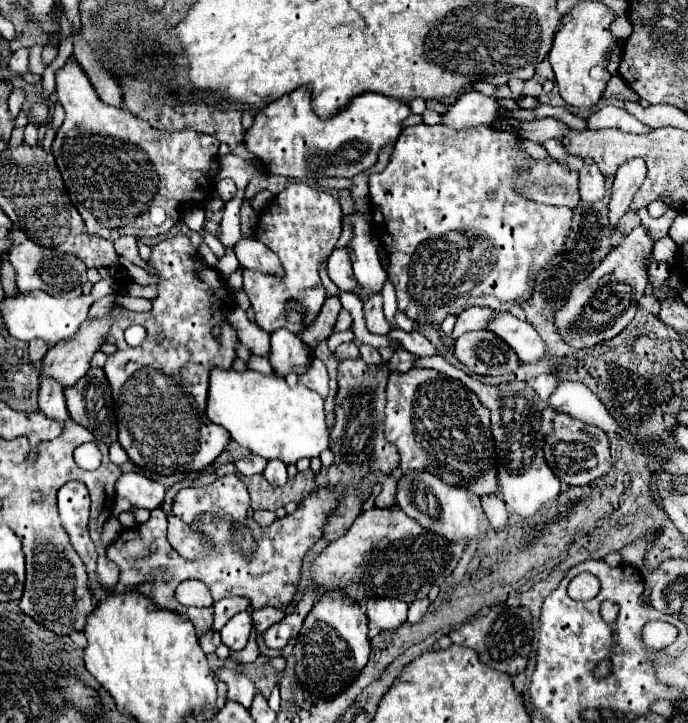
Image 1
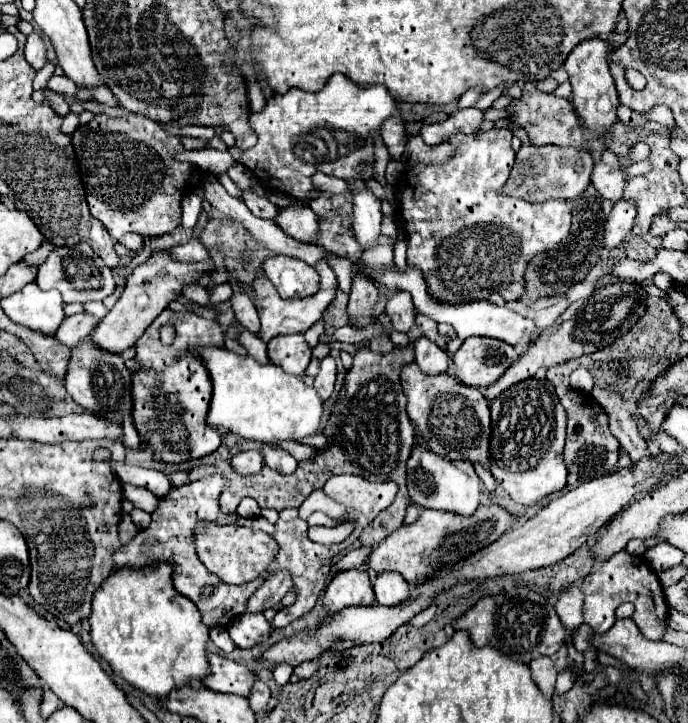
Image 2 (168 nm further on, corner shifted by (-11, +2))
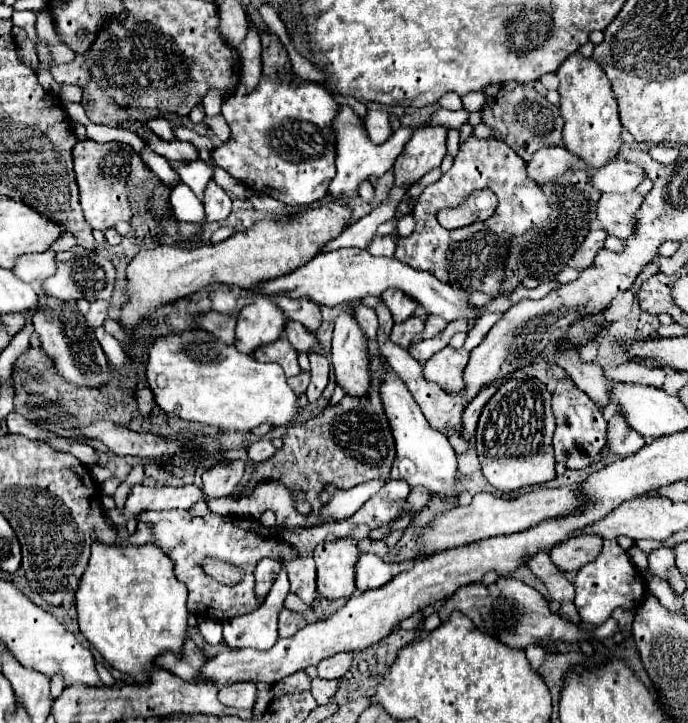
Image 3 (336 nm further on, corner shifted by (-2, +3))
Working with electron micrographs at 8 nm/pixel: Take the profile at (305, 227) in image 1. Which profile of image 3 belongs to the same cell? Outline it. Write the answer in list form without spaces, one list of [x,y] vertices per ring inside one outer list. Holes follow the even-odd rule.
[[[253,296],[253,304],[245,306],[237,318],[235,348],[251,354],[259,346],[275,342],[283,334],[287,318],[267,296]]]

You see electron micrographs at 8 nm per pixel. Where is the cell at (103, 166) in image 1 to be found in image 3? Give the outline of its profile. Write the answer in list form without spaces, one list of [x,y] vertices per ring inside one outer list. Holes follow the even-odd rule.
[[[79,140],[73,148],[73,160],[75,160],[75,176],[79,184],[81,206],[85,212],[85,220],[91,224],[91,228],[107,230],[121,220],[129,220],[133,216],[127,200],[129,192],[137,186],[143,186],[149,178],[153,178],[151,170],[145,166],[141,156],[131,146]]]

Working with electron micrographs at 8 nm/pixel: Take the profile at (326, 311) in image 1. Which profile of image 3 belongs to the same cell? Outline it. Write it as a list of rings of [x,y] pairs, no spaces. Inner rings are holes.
[[[303,372],[303,374],[299,374],[299,376],[295,376],[295,378],[287,378],[287,382],[289,382],[289,386],[293,388],[293,392],[297,394],[297,398],[307,390],[307,384],[309,384],[309,374],[307,372]]]

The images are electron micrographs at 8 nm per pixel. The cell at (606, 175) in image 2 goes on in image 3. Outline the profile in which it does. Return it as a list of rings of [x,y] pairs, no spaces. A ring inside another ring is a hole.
[[[613,160],[607,166],[603,166],[603,170],[597,170],[593,174],[593,186],[599,192],[615,192],[615,194],[623,194],[623,192],[633,192],[645,178],[645,170],[635,164],[635,162],[627,162],[627,160]]]

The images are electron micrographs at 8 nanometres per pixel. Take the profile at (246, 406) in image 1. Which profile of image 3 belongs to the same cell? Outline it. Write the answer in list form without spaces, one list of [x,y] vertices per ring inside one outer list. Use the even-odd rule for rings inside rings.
[[[201,328],[155,338],[145,358],[145,380],[155,404],[163,412],[183,420],[217,426],[221,430],[249,432],[259,424],[289,424],[299,412],[297,396],[289,388],[279,364],[257,362],[253,356],[219,342],[219,338]]]

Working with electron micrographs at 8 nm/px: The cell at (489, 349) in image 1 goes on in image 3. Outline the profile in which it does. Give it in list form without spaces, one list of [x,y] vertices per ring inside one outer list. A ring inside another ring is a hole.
[[[445,346],[441,352],[437,352],[433,358],[429,358],[423,366],[423,378],[427,382],[439,384],[445,392],[457,394],[463,390],[463,366],[467,364],[469,352],[467,350],[455,350],[451,346]]]

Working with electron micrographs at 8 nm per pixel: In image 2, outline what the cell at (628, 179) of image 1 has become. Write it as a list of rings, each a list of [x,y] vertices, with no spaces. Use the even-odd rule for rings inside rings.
[[[622,199],[612,207],[612,213],[606,221],[606,231],[604,231],[604,251],[602,259],[608,257],[608,251],[618,247],[632,231],[634,225],[634,217],[636,217],[636,203]]]

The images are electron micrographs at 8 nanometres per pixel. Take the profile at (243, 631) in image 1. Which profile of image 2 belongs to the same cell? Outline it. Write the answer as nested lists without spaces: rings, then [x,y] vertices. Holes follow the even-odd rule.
[[[244,613],[240,615],[234,625],[228,629],[232,641],[240,647],[240,649],[250,649],[262,641],[268,639],[272,627],[270,623],[264,619],[262,613]]]

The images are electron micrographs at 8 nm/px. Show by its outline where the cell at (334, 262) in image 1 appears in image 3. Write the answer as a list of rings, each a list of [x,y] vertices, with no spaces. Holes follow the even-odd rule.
[[[345,306],[335,322],[331,362],[337,384],[347,396],[365,398],[371,386],[367,362],[367,338],[353,318],[353,308]]]

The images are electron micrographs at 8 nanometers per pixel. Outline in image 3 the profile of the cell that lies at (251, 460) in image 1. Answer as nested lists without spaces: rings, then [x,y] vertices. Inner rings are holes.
[[[233,460],[231,466],[215,466],[215,470],[205,470],[201,476],[205,498],[213,500],[231,496],[231,492],[235,490],[243,476],[243,468],[245,468],[243,460]]]

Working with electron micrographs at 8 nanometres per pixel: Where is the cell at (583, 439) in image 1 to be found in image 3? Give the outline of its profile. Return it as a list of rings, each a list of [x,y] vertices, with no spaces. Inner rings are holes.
[[[563,378],[557,382],[553,392],[553,414],[555,414],[555,434],[553,434],[553,448],[555,460],[567,468],[587,468],[597,454],[605,448],[607,438],[607,420],[603,412],[593,404],[593,400],[581,392],[571,378]]]

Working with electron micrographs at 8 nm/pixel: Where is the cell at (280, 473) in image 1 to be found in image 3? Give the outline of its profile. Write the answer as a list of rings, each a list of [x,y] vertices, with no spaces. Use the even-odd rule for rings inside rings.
[[[257,440],[257,442],[253,442],[253,444],[249,446],[247,452],[249,452],[249,458],[251,458],[253,462],[263,462],[263,460],[271,458],[277,450],[273,448],[271,440]]]

